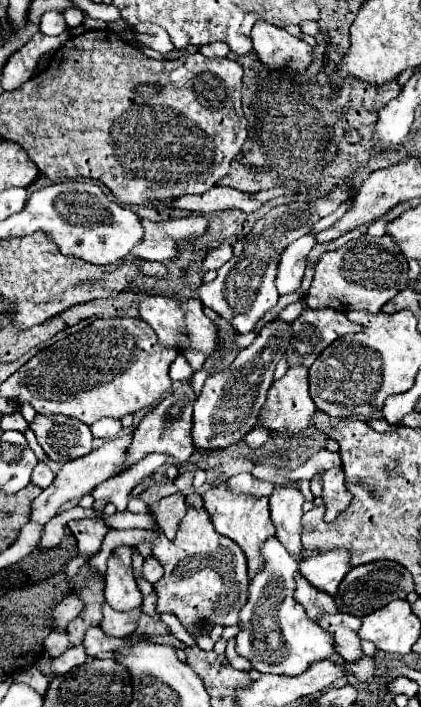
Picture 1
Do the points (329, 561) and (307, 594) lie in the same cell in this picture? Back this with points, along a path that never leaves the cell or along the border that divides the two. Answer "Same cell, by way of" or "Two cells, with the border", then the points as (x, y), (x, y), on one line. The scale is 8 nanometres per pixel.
Two cells, with the border (299, 571), (301, 577), (306, 578), (312, 586), (334, 596)

